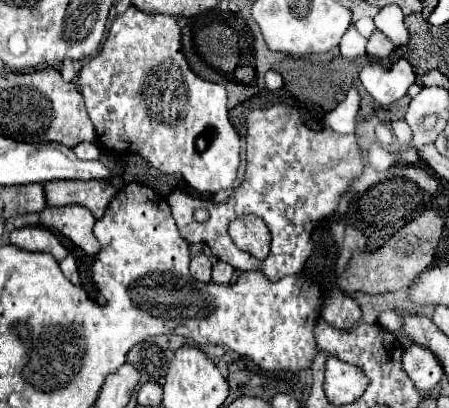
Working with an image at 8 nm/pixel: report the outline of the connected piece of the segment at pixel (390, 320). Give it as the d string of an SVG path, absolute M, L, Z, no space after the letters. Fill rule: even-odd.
M384 311L378 319L378 323L388 329L388 331L394 331L394 329L400 329L400 317L394 313L394 311Z

